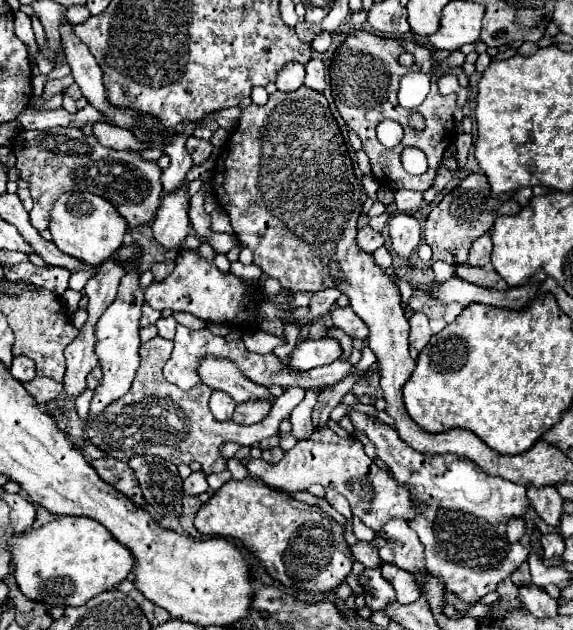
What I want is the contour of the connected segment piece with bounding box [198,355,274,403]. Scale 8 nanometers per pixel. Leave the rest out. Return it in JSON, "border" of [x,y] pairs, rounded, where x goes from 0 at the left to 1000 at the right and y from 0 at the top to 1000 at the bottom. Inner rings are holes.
{"border":[[[360,563],[346,576],[346,595],[349,605],[370,617],[394,621],[412,640],[426,640],[436,633],[475,633],[461,611],[440,608],[429,595],[419,592],[412,576],[398,567],[373,567]]]}

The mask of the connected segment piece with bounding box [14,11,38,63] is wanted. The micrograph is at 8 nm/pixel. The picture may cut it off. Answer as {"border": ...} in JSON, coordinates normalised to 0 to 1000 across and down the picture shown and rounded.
{"border":[[[24,17],[24,40],[28,40],[28,56],[35,59],[35,65],[52,81],[52,97],[63,100],[63,94],[66,94],[66,71],[63,71],[59,52],[56,52],[56,33],[52,33],[52,27],[45,21],[38,21],[38,17]]]}

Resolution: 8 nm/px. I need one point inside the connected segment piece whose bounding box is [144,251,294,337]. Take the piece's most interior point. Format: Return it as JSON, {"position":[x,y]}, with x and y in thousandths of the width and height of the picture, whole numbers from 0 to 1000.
{"position":[342,454]}

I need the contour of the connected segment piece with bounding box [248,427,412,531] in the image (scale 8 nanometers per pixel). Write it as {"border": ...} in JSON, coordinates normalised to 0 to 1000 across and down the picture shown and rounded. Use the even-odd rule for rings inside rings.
{"border":[[[562,678],[548,684],[538,697],[520,700],[510,713],[503,713],[489,735],[464,738],[461,732],[436,732],[433,748],[440,757],[457,760],[461,767],[496,776],[496,779],[534,779],[538,770],[558,767],[562,773],[586,776],[593,786],[600,786],[611,795],[611,808],[639,837],[649,837],[660,843],[674,824],[702,821],[719,824],[719,798],[716,798],[716,779],[709,773],[691,770],[684,754],[670,744],[663,744],[639,719],[635,706],[618,694],[590,694],[572,678]]]}

